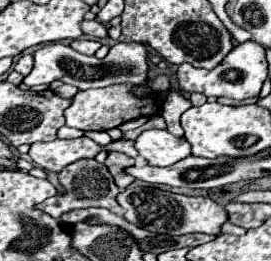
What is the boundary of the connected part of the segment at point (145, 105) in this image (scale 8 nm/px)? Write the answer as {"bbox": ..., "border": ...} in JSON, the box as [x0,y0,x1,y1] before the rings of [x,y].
{"bbox":[64,85,162,131],"border":[[[110,85],[104,89],[88,89],[78,91],[72,99],[70,107],[64,111],[66,125],[76,127],[82,131],[108,131],[114,127],[120,127],[124,121],[136,119],[136,117],[150,117],[158,111],[162,103],[154,97],[136,97],[130,93],[130,85]]]}

